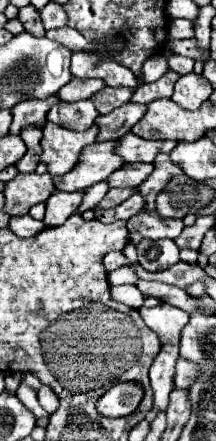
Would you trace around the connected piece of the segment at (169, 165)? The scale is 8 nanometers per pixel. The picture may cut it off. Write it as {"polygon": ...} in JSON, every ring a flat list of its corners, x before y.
{"polygon":[[160,153,160,157,156,157,152,175,150,175,148,181,144,181,144,185,140,185,140,189,138,189,140,193,144,193,146,209,152,211,152,201,154,201,156,193,160,193,160,189,164,189,164,185,166,185,174,175,180,175,180,173,182,173,180,167,174,165,168,155]]}

